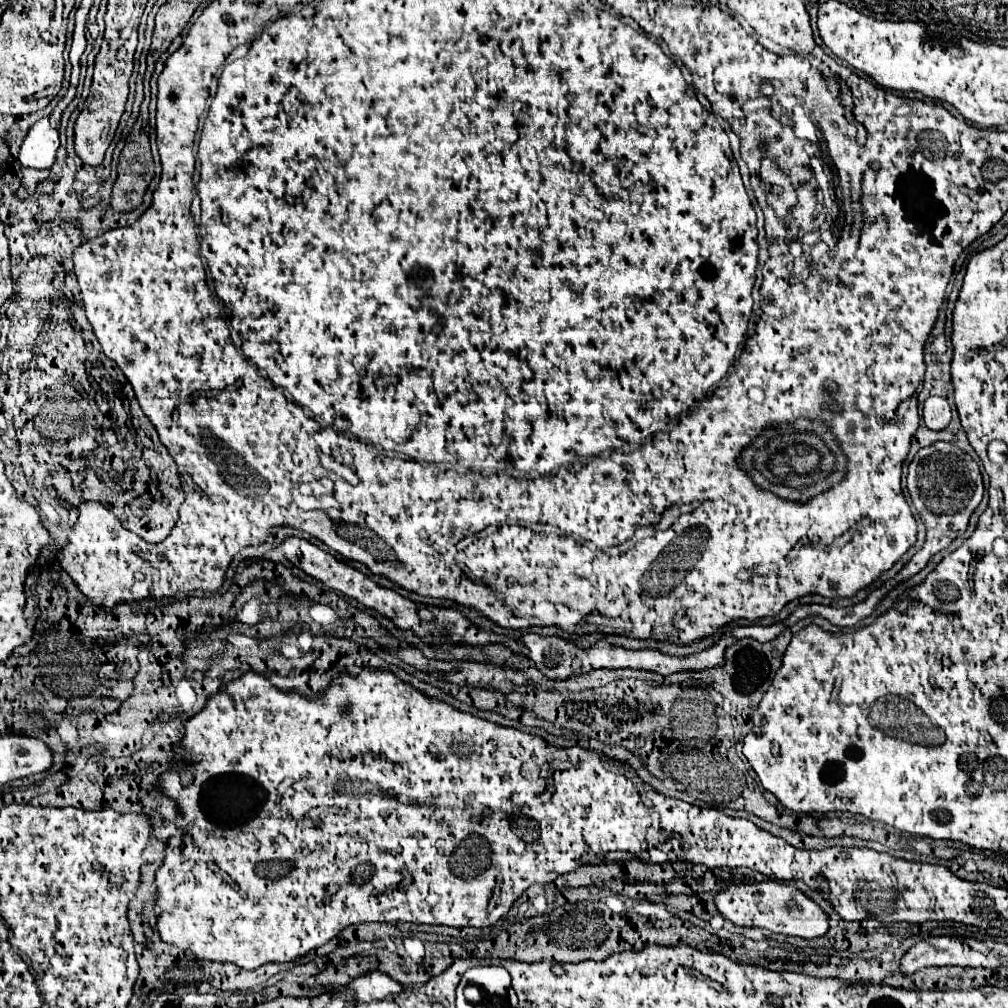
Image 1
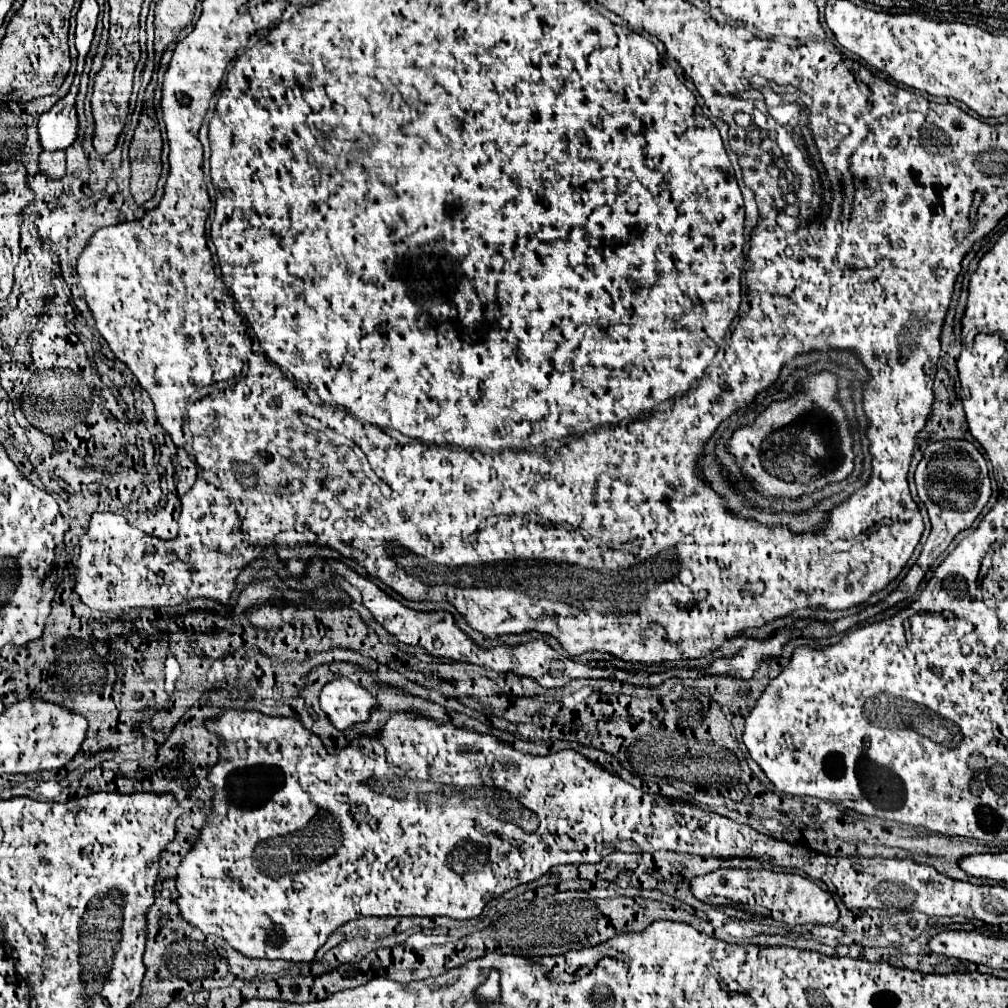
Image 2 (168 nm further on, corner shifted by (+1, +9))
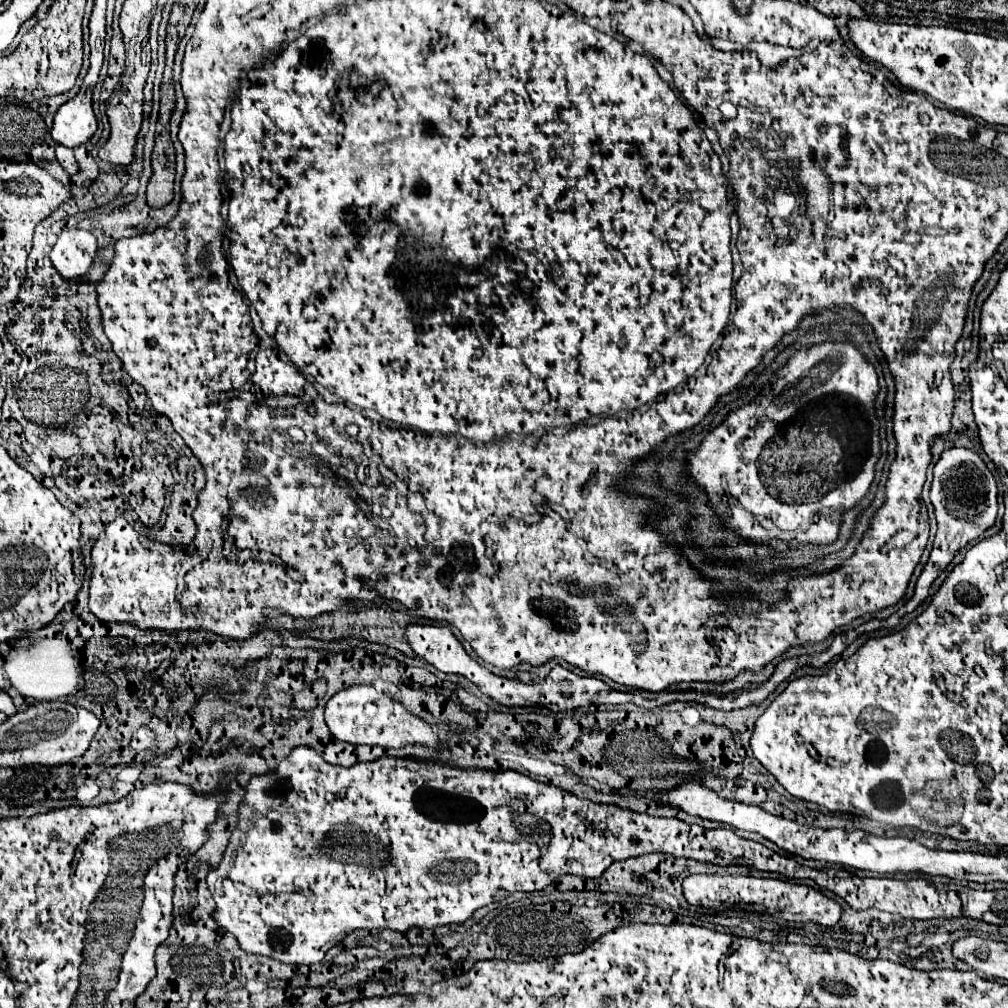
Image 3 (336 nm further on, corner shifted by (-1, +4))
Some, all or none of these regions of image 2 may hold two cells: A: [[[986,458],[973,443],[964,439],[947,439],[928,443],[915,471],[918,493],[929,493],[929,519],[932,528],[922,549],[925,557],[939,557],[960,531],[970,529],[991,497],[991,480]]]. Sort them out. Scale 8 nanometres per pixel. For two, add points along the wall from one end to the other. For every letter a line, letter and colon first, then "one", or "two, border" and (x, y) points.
A: one

